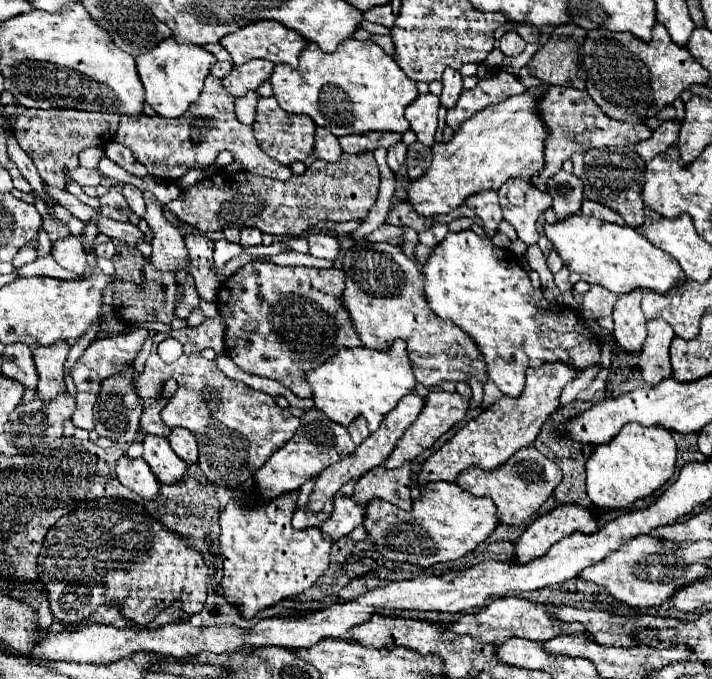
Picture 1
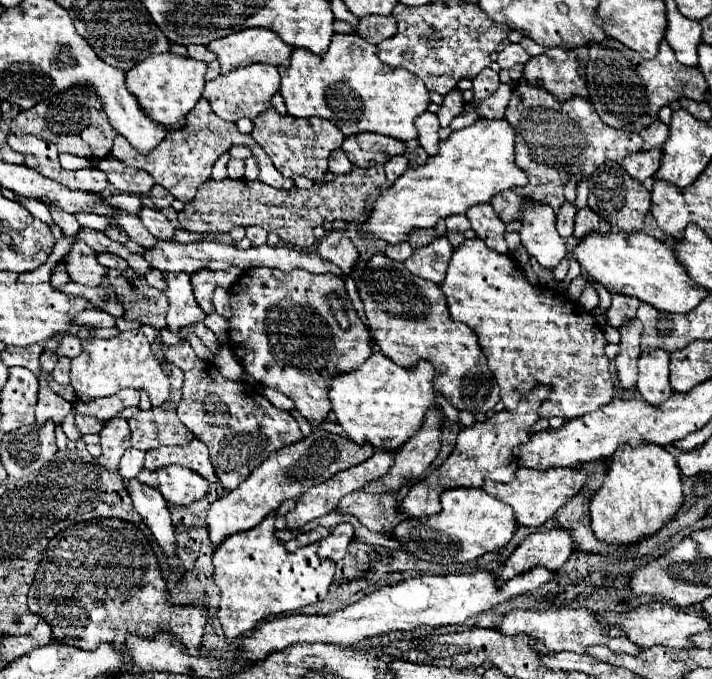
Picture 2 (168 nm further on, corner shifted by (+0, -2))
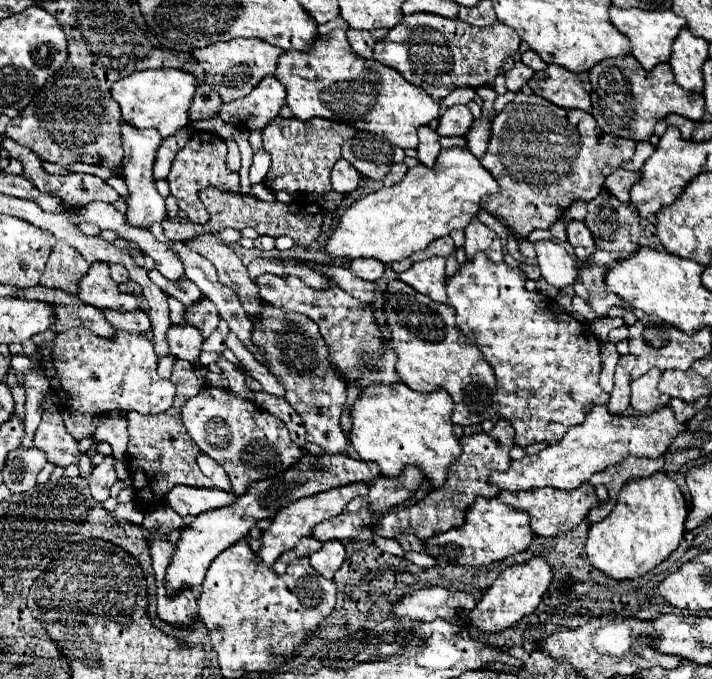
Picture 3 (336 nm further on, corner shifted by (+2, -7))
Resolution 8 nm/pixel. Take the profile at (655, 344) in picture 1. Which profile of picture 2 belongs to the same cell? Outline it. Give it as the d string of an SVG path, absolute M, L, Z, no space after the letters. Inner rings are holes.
M664 349L640 355L636 389L646 403L658 405L670 399L672 389L668 383L668 373L670 373L668 365L670 365L670 355Z

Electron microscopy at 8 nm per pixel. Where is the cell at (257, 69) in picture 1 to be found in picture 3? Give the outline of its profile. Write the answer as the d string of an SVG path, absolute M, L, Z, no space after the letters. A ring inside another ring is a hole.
M266 76L248 96L234 102L222 104L218 118L236 128L244 130L262 130L264 124L274 120L284 106L286 88L278 82L276 76Z

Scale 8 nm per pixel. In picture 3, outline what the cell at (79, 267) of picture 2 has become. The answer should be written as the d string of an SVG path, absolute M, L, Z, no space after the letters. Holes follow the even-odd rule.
M94 262L88 272L82 276L78 282L78 294L82 302L92 304L96 308L112 308L112 310L138 310L144 308L140 300L132 294L122 294L118 292L116 282L110 278L108 264L104 262Z

